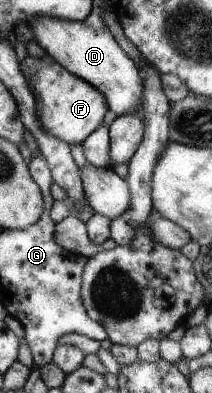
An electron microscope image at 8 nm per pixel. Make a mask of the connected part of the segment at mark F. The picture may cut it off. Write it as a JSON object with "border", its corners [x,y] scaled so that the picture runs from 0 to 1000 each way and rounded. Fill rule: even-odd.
{"border":[[[127,140],[94,158],[90,173],[165,244],[184,310],[231,346],[278,351],[325,369],[387,366],[420,341],[439,341],[486,316],[486,295],[514,280],[509,254],[434,211],[363,198],[264,150]]]}

